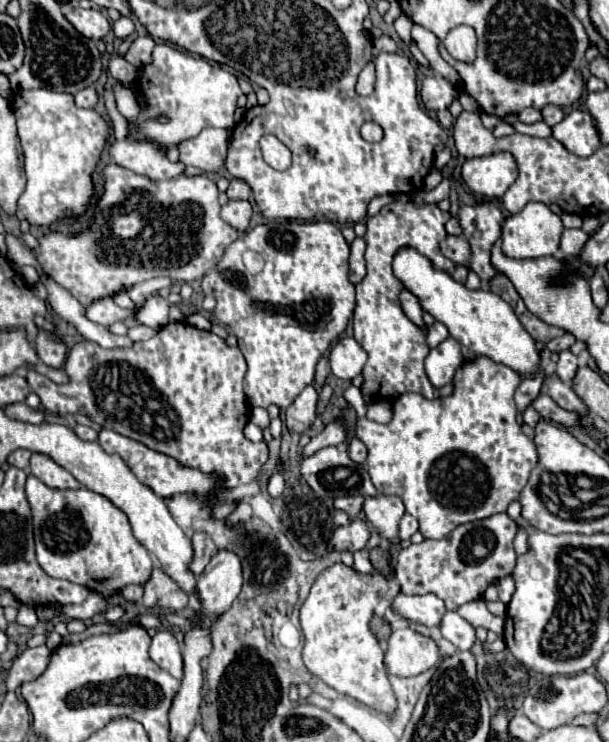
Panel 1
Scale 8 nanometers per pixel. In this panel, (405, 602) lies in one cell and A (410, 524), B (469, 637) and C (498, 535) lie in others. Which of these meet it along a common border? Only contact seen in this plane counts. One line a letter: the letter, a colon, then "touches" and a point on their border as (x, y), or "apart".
A: apart
B: touches (441, 618)
C: touches (427, 593)

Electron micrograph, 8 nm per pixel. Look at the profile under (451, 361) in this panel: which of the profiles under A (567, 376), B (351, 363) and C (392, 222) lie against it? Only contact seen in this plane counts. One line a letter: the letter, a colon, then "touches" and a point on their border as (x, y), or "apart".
A: apart
B: apart
C: touches (427, 374)

